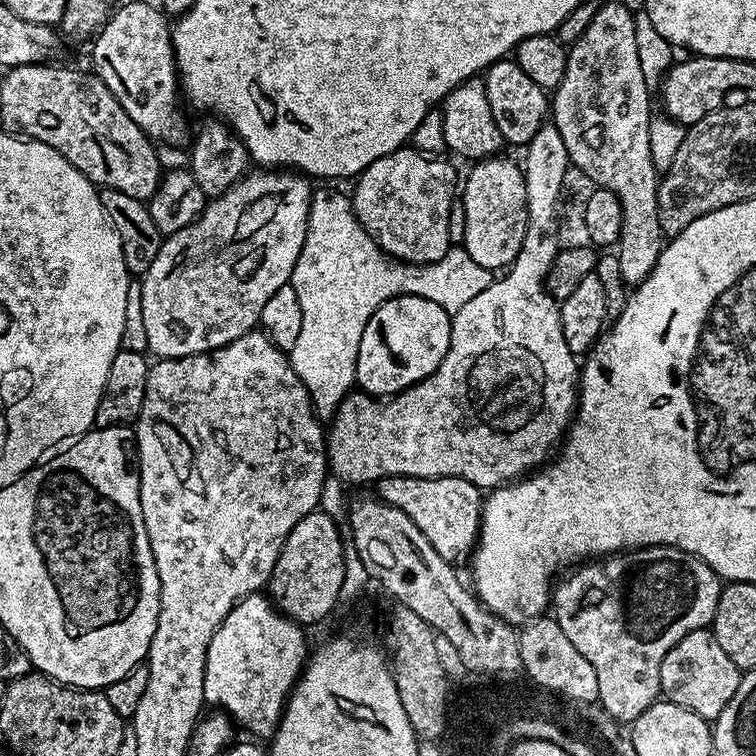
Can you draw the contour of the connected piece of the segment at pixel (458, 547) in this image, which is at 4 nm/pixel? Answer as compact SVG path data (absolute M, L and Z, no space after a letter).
M384 476L378 482L379 499L385 504L402 510L426 534L426 542L442 554L446 563L453 566L459 565L459 560L467 561L476 547L476 537L480 534L480 509L482 507L481 489L475 488L466 478L454 478L453 476Z

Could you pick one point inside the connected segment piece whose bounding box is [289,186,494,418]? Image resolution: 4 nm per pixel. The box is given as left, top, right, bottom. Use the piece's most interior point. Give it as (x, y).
(342, 276)

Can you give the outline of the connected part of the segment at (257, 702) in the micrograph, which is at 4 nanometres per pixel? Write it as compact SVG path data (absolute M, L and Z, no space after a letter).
M267 595L247 596L238 601L230 610L230 614L226 614L222 626L218 626L214 638L210 638L204 671L205 705L228 713L239 727L241 724L246 731L253 732L256 736L275 736L288 698L292 695L292 689L300 679L310 655L310 647L308 648L307 642L304 641L304 632L305 629L295 620L283 616Z

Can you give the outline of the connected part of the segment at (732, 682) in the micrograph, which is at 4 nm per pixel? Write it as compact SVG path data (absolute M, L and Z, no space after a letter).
M699 628L662 658L662 670L660 671L660 690L663 699L672 704L682 706L686 710L694 710L703 720L715 722L718 714L726 710L726 702L734 698L734 690L738 690L742 670L730 662L730 658L718 646L714 634L708 628Z

